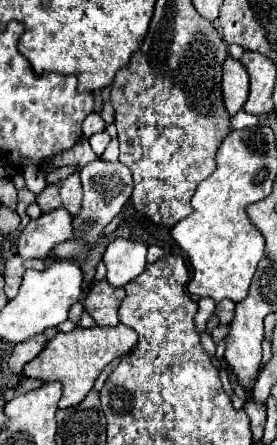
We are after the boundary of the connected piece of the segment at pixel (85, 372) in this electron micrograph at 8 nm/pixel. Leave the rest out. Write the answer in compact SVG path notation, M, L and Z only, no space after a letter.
M118 324L114 328L100 328L100 326L82 328L82 326L76 326L68 334L58 332L44 346L44 350L32 362L28 362L24 366L24 374L28 378L40 378L44 382L58 380L62 384L62 398L60 398L58 408L78 406L86 398L86 394L92 390L100 372L110 362L114 362L116 358L122 358L124 354L128 354L136 346L136 340L138 340L138 334L124 324Z

